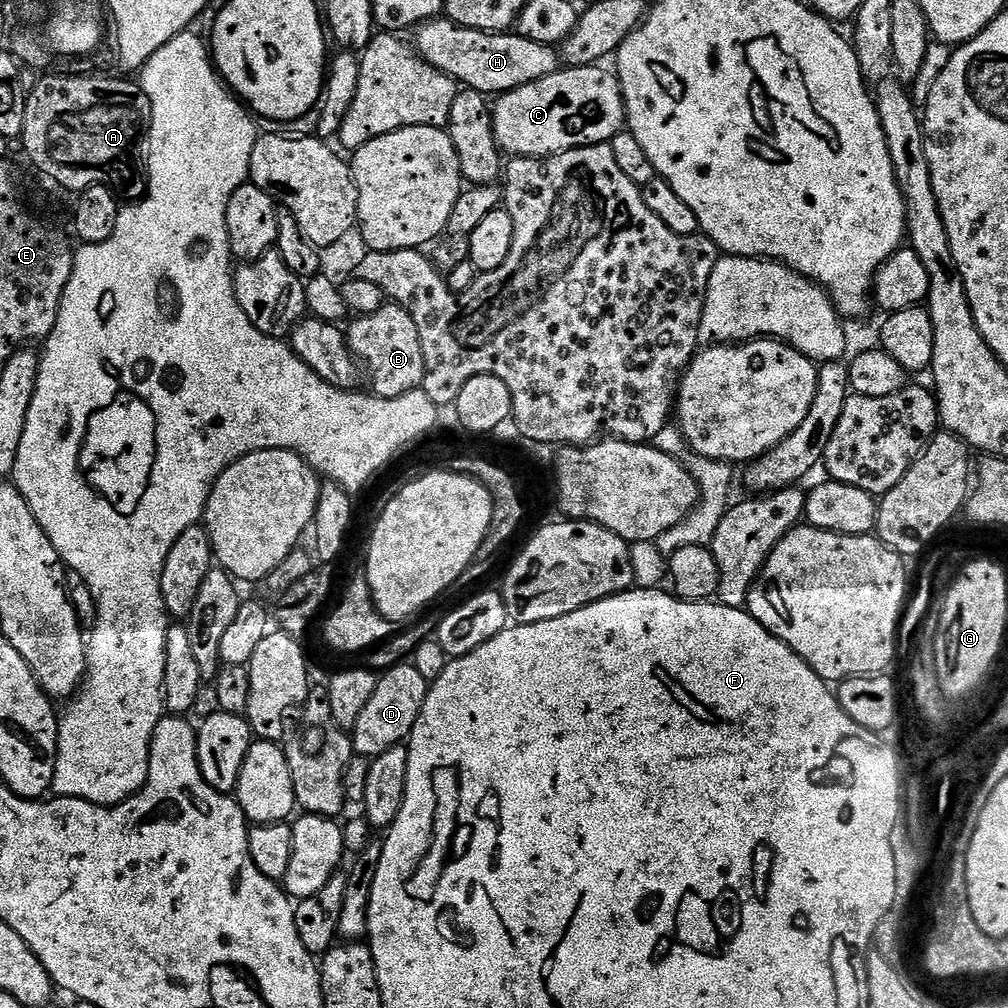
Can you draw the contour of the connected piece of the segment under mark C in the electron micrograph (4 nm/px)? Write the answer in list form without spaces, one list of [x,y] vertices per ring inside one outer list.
[[[564,66],[546,78],[538,78],[538,82],[530,82],[526,86],[518,86],[514,90],[497,95],[491,105],[492,129],[501,153],[512,158],[552,156],[555,152],[565,152],[571,148],[585,148],[587,144],[609,143],[618,133],[625,131],[626,113],[620,77],[615,71],[608,69],[607,72],[600,67],[604,66],[587,68]]]

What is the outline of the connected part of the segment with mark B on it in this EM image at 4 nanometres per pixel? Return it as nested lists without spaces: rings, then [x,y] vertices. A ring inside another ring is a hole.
[[[386,302],[374,314],[356,316],[353,321],[346,328],[346,339],[353,356],[366,369],[367,379],[368,376],[372,379],[371,395],[385,400],[417,391],[424,383],[426,362],[422,358],[418,326],[414,326],[414,318],[410,318],[408,311],[398,303]]]

